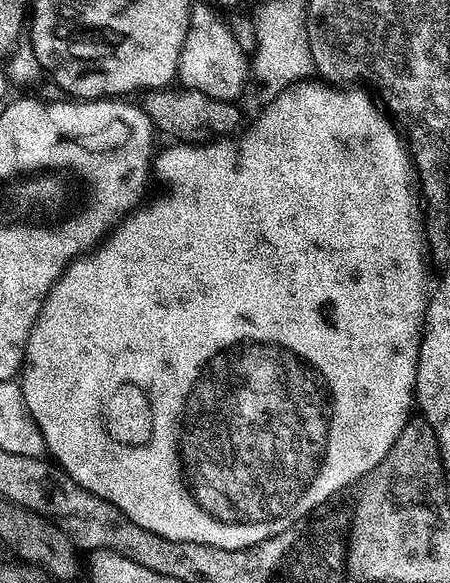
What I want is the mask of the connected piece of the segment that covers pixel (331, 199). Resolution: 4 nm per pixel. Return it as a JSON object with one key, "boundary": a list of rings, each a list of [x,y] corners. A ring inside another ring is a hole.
{"boundary":[[[298,81],[284,88],[271,101],[272,103],[248,125],[244,135],[219,137],[214,141],[175,141],[170,144],[172,147],[167,147],[160,155],[158,152],[154,156],[153,171],[155,167],[156,177],[167,186],[163,199],[141,208],[140,211],[132,210],[127,216],[132,215],[119,228],[115,227],[98,246],[67,263],[62,274],[51,284],[50,290],[41,300],[39,314],[36,315],[35,322],[31,324],[31,332],[27,335],[26,363],[21,371],[24,405],[39,426],[45,447],[50,453],[52,451],[53,454],[59,455],[58,466],[62,467],[76,483],[88,488],[94,495],[102,495],[105,501],[109,501],[114,507],[121,509],[121,513],[128,515],[134,523],[141,525],[141,529],[149,529],[149,533],[157,533],[173,541],[189,541],[234,551],[257,545],[289,529],[292,523],[306,519],[326,499],[330,499],[350,483],[356,483],[362,475],[373,470],[389,453],[401,429],[405,429],[407,420],[413,415],[415,374],[429,298],[427,235],[423,232],[423,207],[419,204],[418,193],[415,192],[417,168],[411,158],[408,144],[397,133],[397,129],[393,129],[388,116],[379,110],[376,100],[365,92],[335,89],[326,81]]]}

